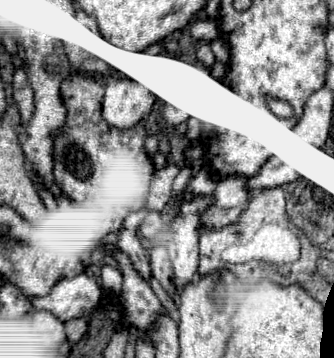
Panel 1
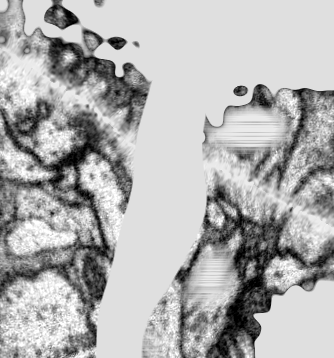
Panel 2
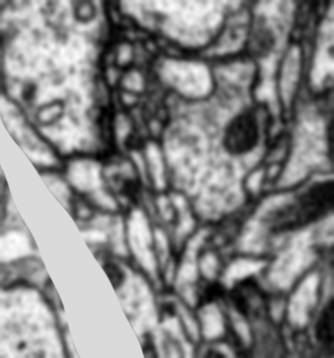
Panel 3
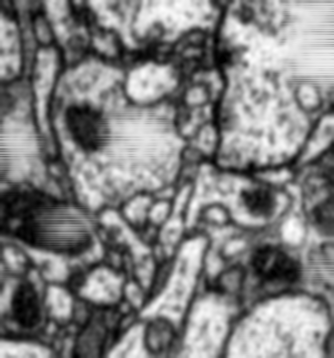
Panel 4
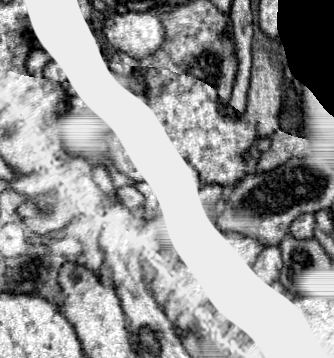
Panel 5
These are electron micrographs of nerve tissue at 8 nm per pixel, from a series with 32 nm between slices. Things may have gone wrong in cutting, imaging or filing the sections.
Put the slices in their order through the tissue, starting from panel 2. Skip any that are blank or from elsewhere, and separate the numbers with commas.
2, 1, 3, 5, 4

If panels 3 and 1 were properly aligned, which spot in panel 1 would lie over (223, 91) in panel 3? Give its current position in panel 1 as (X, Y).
(93, 116)

